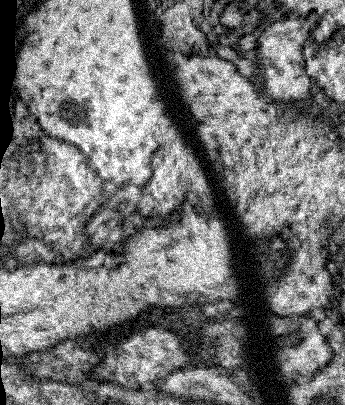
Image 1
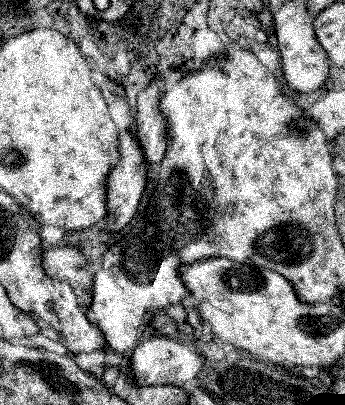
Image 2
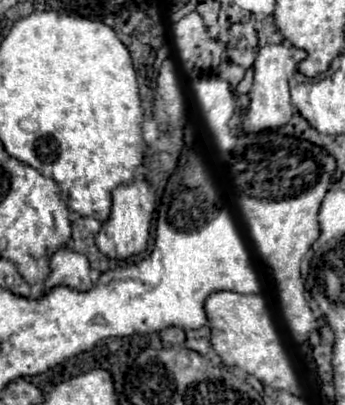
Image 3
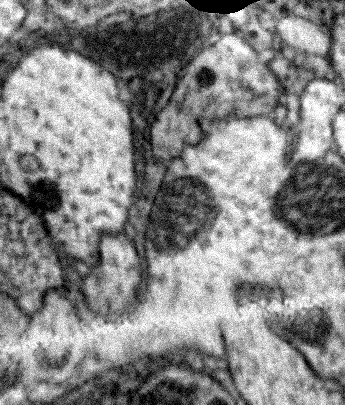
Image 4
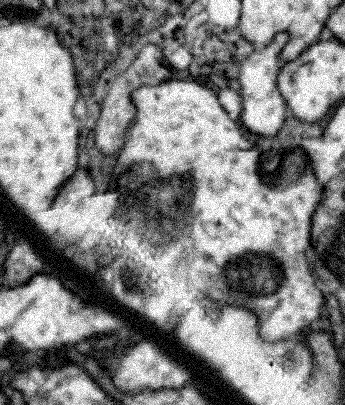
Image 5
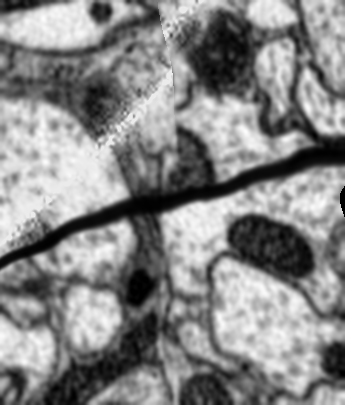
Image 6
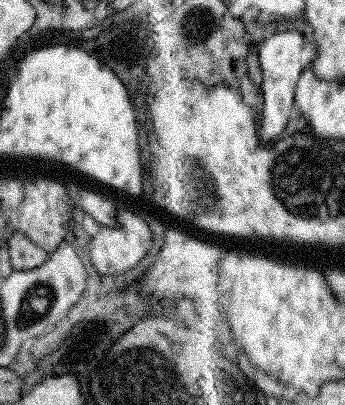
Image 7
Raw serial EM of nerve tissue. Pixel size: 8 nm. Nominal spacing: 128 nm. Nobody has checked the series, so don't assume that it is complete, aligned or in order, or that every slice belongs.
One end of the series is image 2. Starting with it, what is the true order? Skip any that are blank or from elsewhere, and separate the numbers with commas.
2, 5, 1, 3, 4, 7, 6

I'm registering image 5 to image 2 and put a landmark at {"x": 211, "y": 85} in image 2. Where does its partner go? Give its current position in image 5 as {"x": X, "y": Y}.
{"x": 180, "y": 98}

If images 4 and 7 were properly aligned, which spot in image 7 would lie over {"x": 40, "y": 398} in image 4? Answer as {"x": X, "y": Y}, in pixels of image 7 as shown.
{"x": 26, "y": 349}

